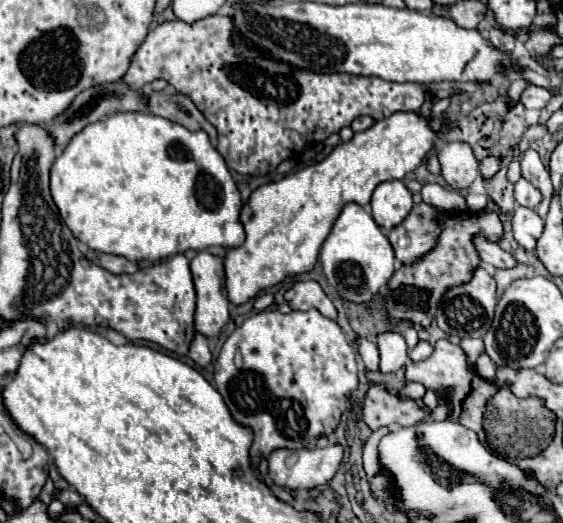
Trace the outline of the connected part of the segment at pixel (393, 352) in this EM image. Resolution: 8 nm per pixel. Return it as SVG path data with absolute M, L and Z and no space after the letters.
M396 331L378 333L376 345L380 351L380 371L382 373L394 373L406 365L406 361L408 361L406 341L400 333L396 333Z

